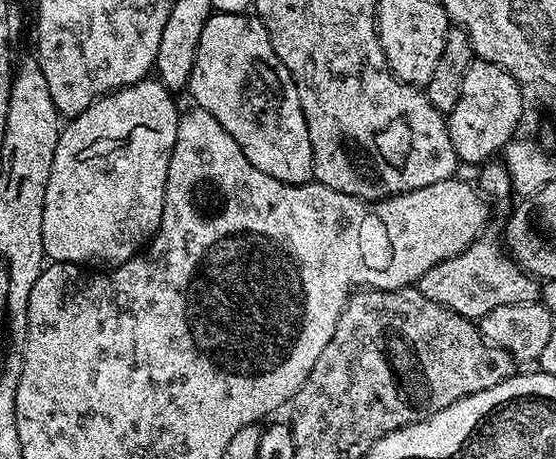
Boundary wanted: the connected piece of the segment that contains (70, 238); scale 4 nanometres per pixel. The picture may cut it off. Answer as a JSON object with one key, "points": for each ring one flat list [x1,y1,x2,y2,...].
{"points":[[144,80,97,99,60,129,43,213,43,253,51,262,104,262,102,265,107,268,119,266,155,237,165,208,169,160,177,144,181,113,171,98,172,91,159,81]]}

